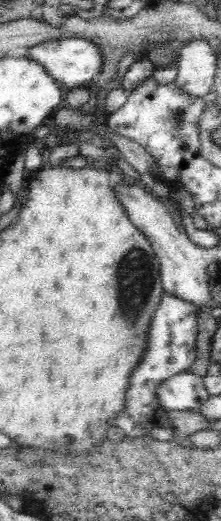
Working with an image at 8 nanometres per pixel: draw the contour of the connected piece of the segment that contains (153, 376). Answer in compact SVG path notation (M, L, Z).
M165 293L161 298L160 306L154 312L149 325L145 353L131 374L131 383L126 393L123 414L117 415L111 420L111 424L122 428L126 436L150 437L148 434L154 428L173 428L172 421L169 419L169 411L159 403L157 390L165 380L188 371L194 362L194 358L196 358L196 343L194 342L196 342L196 334L198 334L197 310L198 308L190 302L172 294Z

